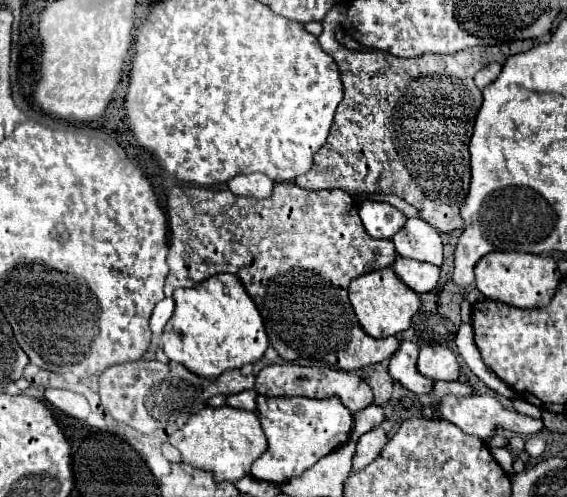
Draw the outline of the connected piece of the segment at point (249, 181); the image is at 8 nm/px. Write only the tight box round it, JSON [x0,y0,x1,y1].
[227,173,275,199]

